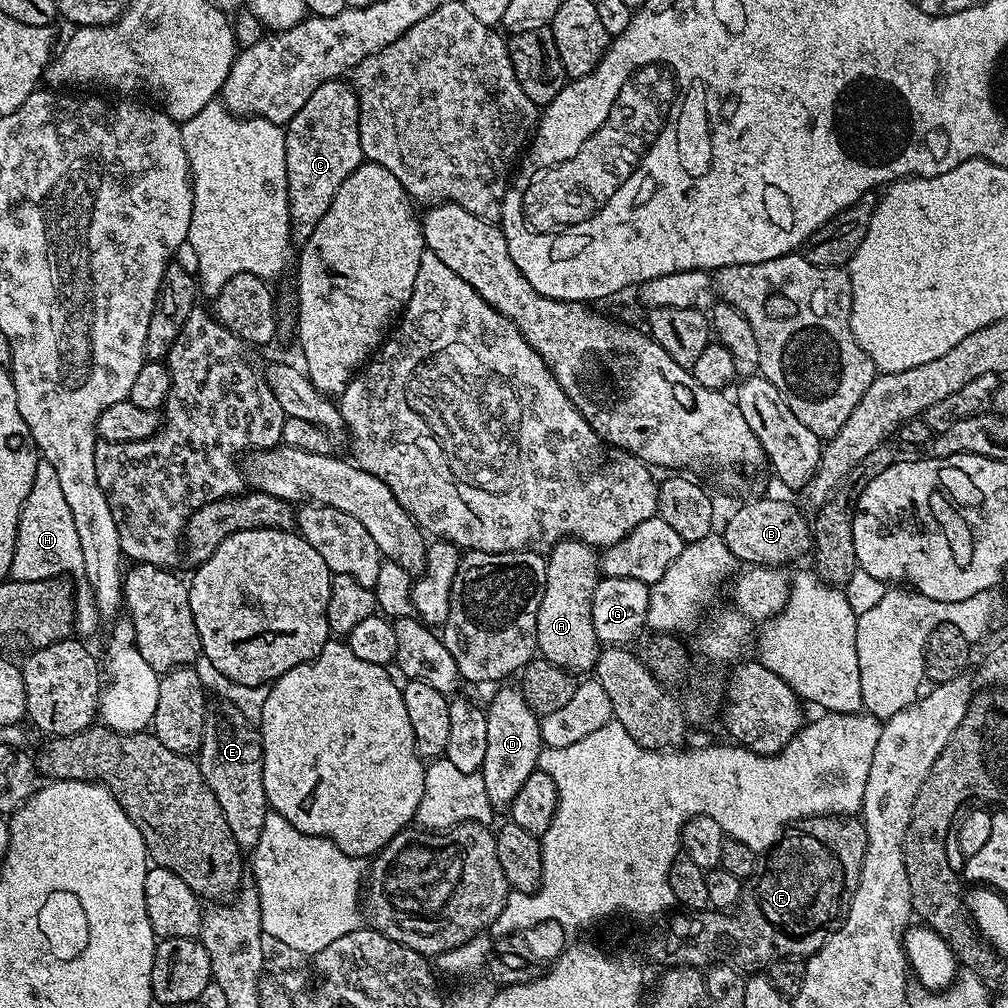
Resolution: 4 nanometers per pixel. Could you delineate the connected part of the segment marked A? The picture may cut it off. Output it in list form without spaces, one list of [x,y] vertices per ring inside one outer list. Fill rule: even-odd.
[[[579,538],[560,540],[547,553],[546,586],[542,606],[538,606],[536,647],[543,659],[573,674],[595,669],[602,651],[592,617],[592,595],[601,576],[597,549]]]

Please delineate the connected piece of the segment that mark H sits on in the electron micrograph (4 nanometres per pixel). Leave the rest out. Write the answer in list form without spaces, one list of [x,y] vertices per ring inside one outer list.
[[[41,459],[36,467],[34,486],[20,511],[20,525],[12,559],[13,580],[51,580],[63,577],[82,565],[82,546],[78,540],[78,529],[74,526],[74,514],[66,494],[62,494],[62,482],[56,467],[50,461]]]

